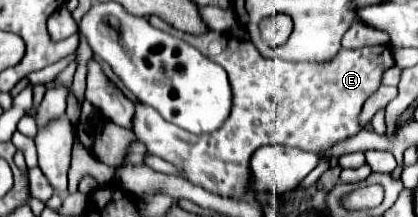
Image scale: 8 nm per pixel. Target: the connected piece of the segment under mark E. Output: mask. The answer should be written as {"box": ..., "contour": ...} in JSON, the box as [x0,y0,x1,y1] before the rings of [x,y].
{"box":[133,17,393,197],"contour":[[[159,17],[149,19],[151,25],[195,45],[205,57],[219,63],[227,71],[233,89],[233,109],[227,123],[223,123],[223,129],[207,135],[193,135],[167,123],[155,109],[139,103],[135,107],[133,129],[151,155],[181,167],[185,179],[191,183],[225,197],[249,195],[249,159],[251,153],[263,145],[279,143],[289,147],[329,147],[341,139],[353,137],[359,131],[357,115],[365,99],[381,85],[381,75],[393,67],[389,45],[339,49],[333,59],[321,63],[289,63],[263,57],[251,41],[243,41],[227,33],[207,31],[201,35],[191,35],[173,29]]]}

